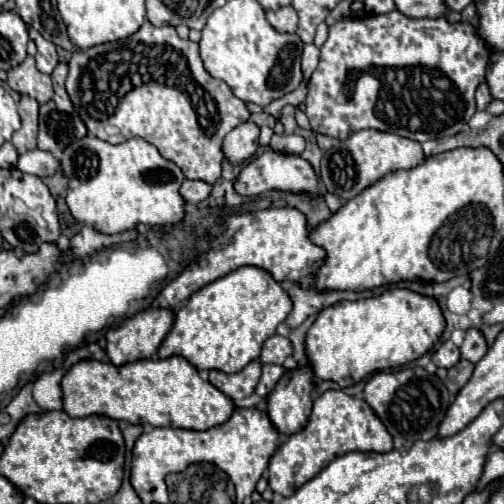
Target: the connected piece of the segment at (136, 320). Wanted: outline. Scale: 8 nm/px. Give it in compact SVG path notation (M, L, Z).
M147 309L147 311L141 311L133 317L121 321L117 327L111 327L105 335L105 339L107 339L105 353L109 357L109 363L113 363L115 367L121 367L121 365L133 363L137 359L151 359L155 355L157 347L161 345L161 341L165 339L165 335L169 333L171 325L173 325L173 311Z

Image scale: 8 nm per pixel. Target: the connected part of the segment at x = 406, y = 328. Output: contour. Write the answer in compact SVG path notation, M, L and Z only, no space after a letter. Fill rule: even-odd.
M389 289L377 297L325 307L305 337L309 367L317 379L351 387L367 375L401 367L423 357L443 333L443 315L435 299L409 289Z

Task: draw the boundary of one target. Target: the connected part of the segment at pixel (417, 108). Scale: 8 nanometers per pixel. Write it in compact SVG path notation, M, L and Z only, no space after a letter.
M391 11L387 15L373 15L373 13L351 15L351 17L345 17L345 19L341 19L329 27L329 39L323 43L319 65L309 79L309 91L307 91L307 99L305 99L305 105L307 105L305 115L309 117L313 131L323 133L327 137L341 139L341 141L347 139L353 131L361 131L361 129L387 131L387 133L395 133L395 135L401 135L401 137L407 137L407 139L413 139L419 143L435 141L435 139L447 139L447 137L461 133L467 127L473 113L477 111L475 109L475 91L485 81L487 61L489 61L489 51L487 51L485 43L481 41L481 37L475 33L475 27L469 23L453 23L451 25L451 23L447 23L445 17L441 17L441 19L407 19L399 11Z

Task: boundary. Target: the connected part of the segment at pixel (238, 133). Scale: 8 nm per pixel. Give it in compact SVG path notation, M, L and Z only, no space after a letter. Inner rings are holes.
M253 121L237 125L223 141L225 157L233 163L241 163L255 155L257 147L259 147L259 127Z

